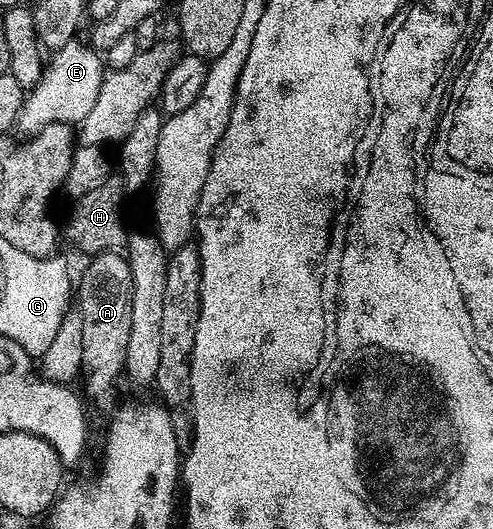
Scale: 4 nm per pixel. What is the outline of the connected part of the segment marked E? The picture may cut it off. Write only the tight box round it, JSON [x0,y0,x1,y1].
[16,40,103,136]

